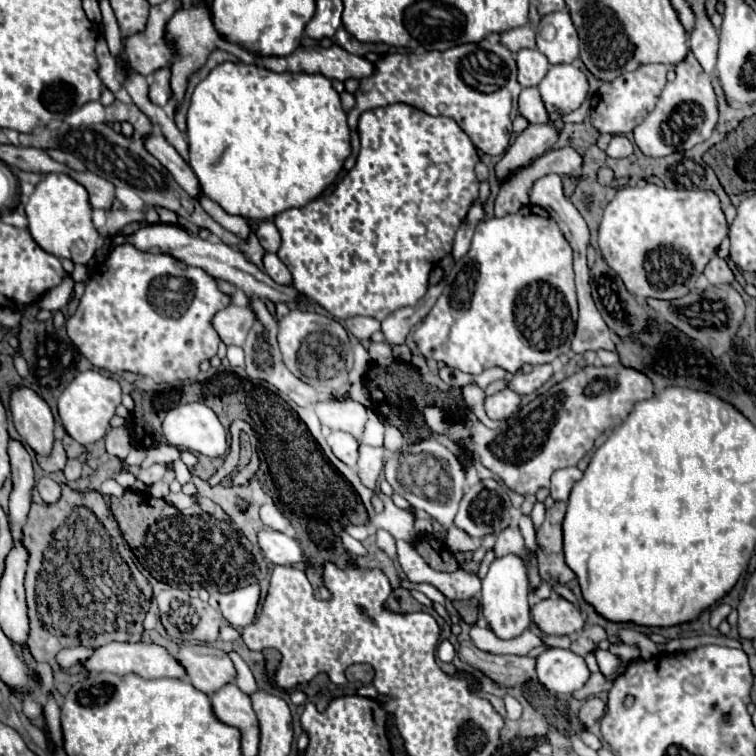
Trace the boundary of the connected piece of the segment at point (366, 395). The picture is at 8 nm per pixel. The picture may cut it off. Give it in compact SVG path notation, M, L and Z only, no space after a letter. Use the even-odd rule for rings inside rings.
M351 385L351 387L349 387L349 399L357 401L357 403L361 403L361 405L365 405L365 407L371 405L371 393L369 393L369 389L363 387L363 385Z

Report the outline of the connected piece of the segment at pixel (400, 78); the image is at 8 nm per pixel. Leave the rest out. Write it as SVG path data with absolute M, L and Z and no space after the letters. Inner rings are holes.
M483 39L479 43L463 43L451 47L447 51L427 51L425 55L415 53L389 53L381 55L375 61L375 73L359 81L359 89L355 93L357 107L348 112L347 121L351 131L357 129L360 113L375 107L385 107L391 103L407 103L429 115L447 115L459 123L459 127L469 135L473 145L487 155L503 155L511 139L511 123L517 117L517 95L521 85L517 83L517 65L513 53L501 43L491 43ZM383 75L385 83L375 83L375 79Z

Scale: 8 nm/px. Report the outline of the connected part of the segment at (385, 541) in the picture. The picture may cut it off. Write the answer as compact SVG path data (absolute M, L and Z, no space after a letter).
M378 530L376 533L376 544L382 551L392 558L399 577L407 578L405 573L403 573L399 562L397 561L396 540L393 536L385 530Z

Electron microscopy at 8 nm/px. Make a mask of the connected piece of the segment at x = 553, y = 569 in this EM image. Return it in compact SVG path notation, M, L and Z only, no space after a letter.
M555 501L551 509L547 509L543 525L537 529L537 549L535 553L523 555L525 565L531 565L531 559L537 559L539 577L549 583L569 583L575 575L563 561L563 537L561 537L561 523L567 511L567 503Z

